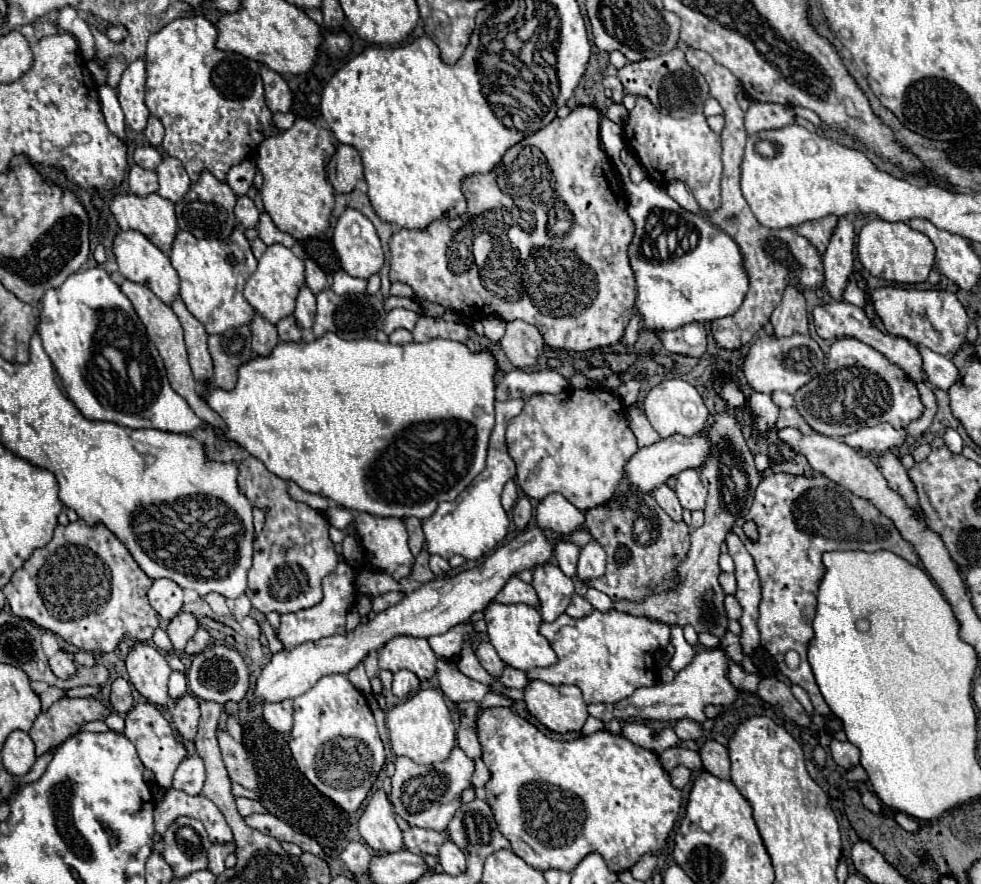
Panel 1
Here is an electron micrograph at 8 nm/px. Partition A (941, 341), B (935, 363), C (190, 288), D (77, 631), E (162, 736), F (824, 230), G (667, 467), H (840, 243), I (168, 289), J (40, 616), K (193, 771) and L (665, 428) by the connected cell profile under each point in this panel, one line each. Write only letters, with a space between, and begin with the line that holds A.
A
B
C
D J
E
F
G
H
I
K
L

